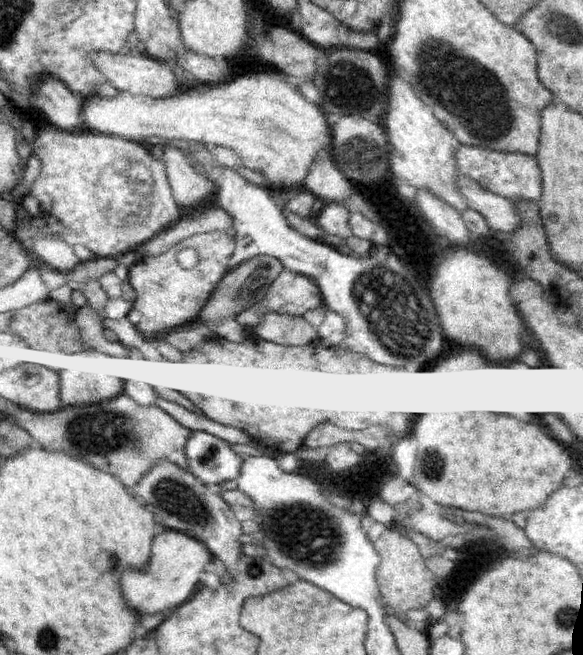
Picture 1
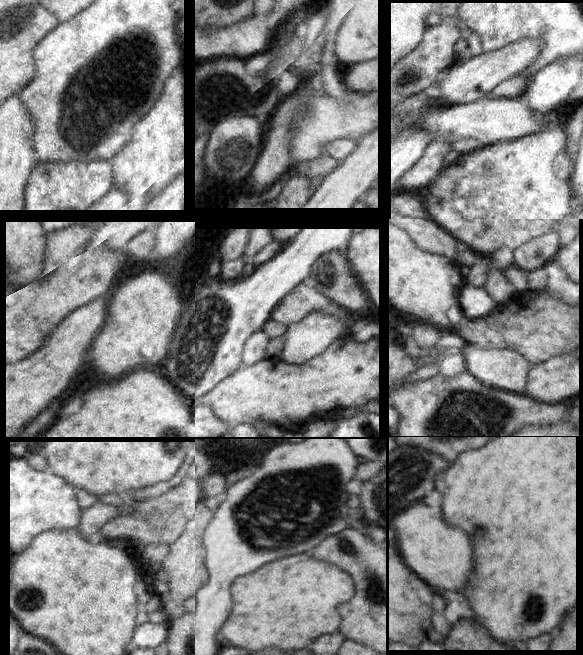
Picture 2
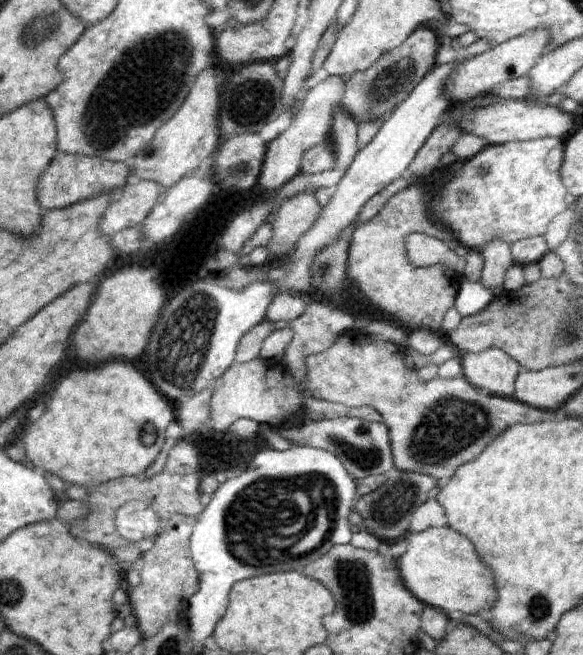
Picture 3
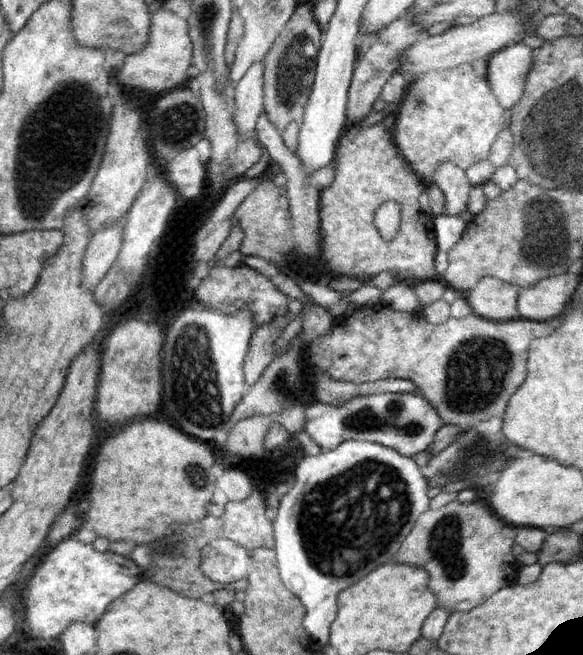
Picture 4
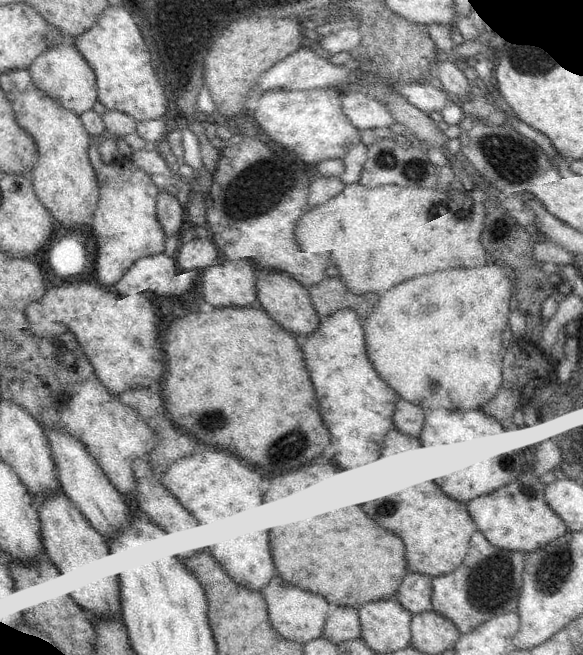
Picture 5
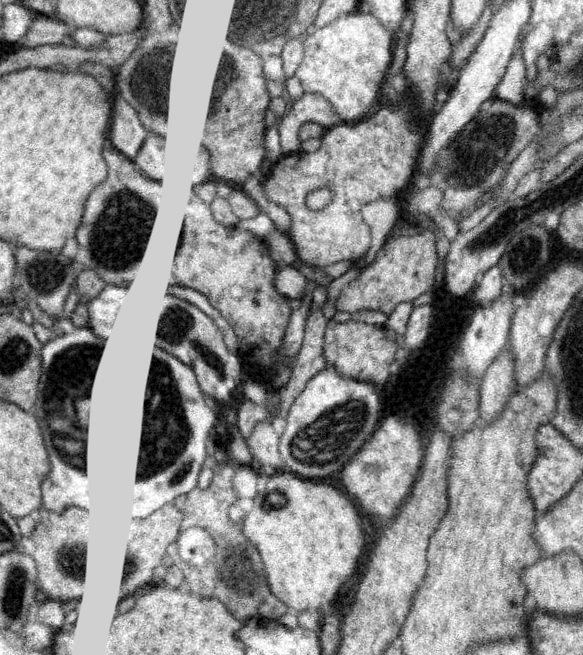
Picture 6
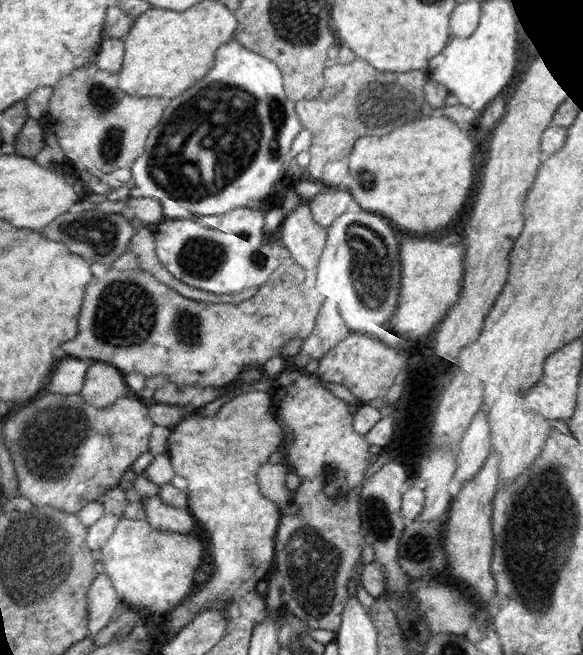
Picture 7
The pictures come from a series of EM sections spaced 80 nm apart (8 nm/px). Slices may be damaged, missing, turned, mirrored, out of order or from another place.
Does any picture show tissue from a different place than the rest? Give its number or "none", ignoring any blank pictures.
5

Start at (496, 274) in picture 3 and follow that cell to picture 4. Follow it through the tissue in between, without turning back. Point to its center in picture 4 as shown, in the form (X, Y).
(456, 184)

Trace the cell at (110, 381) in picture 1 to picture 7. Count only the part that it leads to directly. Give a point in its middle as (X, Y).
(102, 384)

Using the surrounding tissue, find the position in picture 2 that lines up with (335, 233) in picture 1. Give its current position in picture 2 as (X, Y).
(254, 255)

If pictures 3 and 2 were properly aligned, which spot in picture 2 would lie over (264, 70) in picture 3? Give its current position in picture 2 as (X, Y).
(241, 63)

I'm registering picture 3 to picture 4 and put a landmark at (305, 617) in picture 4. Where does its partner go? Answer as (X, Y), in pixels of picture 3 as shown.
(199, 594)

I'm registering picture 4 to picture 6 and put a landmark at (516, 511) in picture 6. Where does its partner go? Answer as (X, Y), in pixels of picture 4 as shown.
(15, 313)

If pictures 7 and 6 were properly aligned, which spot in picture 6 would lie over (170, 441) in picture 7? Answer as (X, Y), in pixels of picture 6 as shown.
(280, 168)

